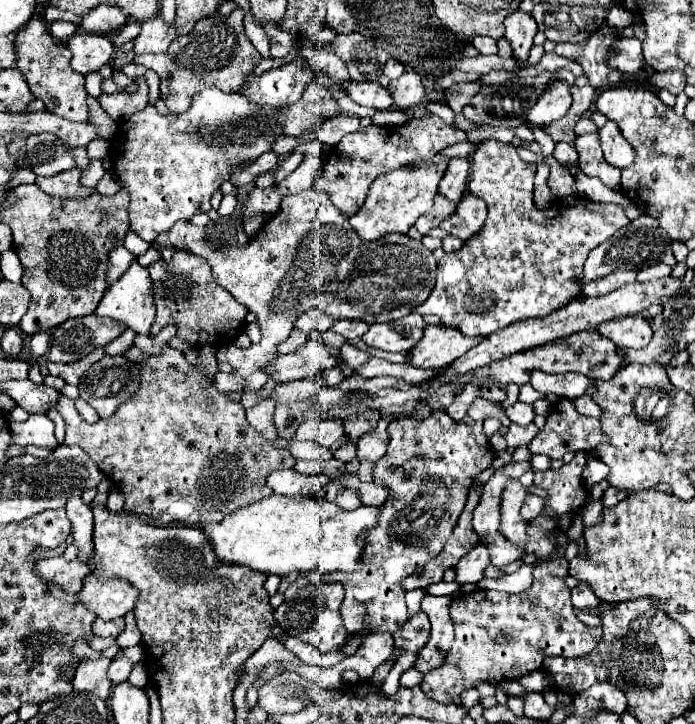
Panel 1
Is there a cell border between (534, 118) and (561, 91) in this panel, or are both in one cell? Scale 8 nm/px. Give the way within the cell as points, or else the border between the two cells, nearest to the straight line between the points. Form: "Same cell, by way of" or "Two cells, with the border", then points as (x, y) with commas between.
Same cell, by way of (542, 114), (554, 102)

